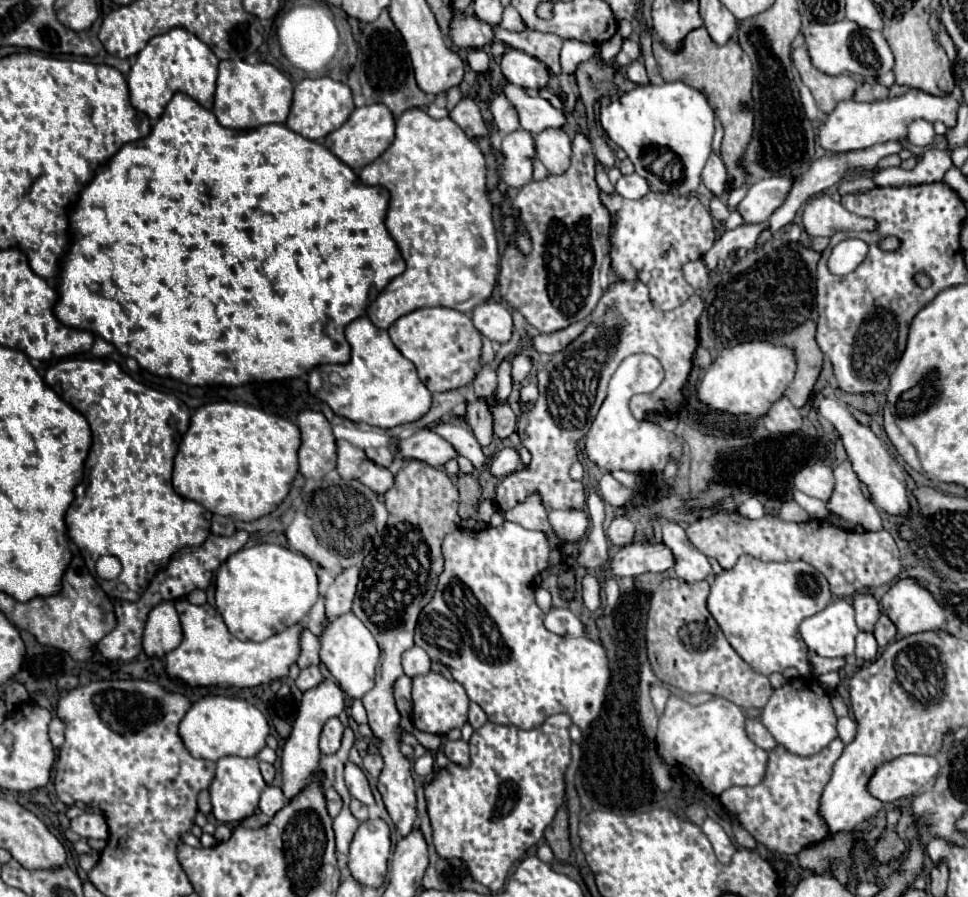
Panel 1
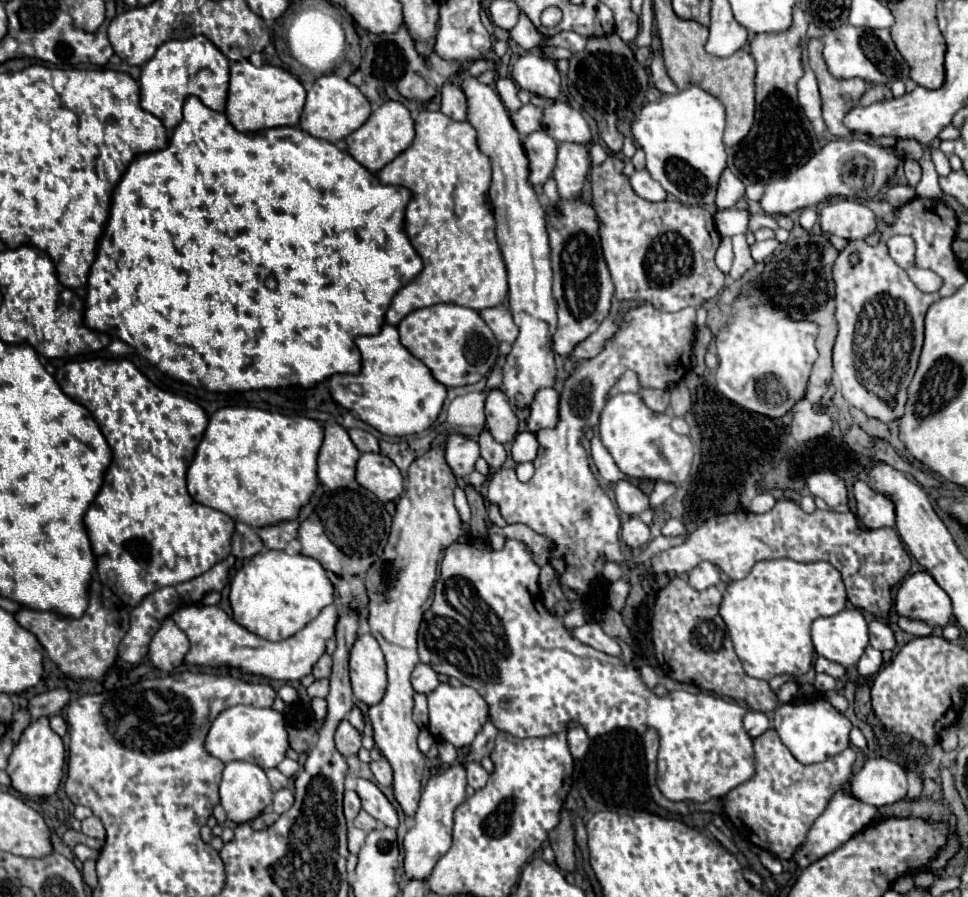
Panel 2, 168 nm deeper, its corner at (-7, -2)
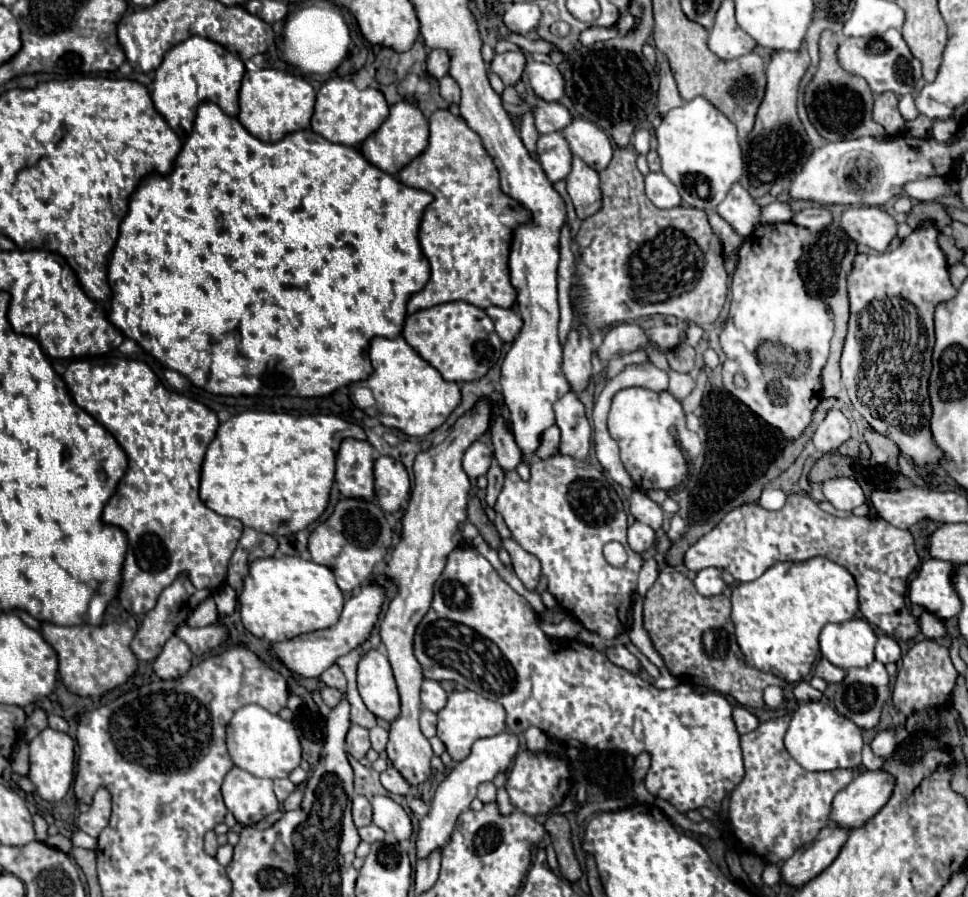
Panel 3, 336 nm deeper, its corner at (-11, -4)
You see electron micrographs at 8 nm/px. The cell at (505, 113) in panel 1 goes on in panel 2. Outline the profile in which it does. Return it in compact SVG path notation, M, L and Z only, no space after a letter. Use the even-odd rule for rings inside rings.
M532 103L522 105L522 109L518 113L512 113L512 123L516 125L516 129L522 137L538 131L542 127L542 107L536 107Z

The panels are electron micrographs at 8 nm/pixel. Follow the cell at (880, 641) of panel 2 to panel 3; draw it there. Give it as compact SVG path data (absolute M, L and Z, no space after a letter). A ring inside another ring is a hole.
M880 635L876 643L876 659L882 663L896 663L900 659L900 645L896 643L896 639L892 639L890 635Z

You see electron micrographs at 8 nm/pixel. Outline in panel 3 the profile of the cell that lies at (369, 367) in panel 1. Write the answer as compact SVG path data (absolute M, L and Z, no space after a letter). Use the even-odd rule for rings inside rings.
M402 335L394 339L374 337L370 341L370 361L374 371L358 385L372 389L376 399L376 419L388 429L398 429L408 437L428 435L440 427L460 403L458 385L444 381L442 375L404 341Z

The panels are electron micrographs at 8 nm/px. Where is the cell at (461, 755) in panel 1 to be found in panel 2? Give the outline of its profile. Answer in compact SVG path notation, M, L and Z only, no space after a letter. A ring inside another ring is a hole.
M472 761L472 763L466 763L466 771L468 771L468 785L472 789L482 789L488 781L488 773L482 769L480 763Z

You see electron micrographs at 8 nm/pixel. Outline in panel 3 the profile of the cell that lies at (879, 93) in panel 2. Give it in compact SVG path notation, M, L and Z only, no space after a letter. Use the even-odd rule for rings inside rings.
M890 91L876 95L872 119L880 123L890 135L898 135L904 129L904 117L898 111L898 97Z

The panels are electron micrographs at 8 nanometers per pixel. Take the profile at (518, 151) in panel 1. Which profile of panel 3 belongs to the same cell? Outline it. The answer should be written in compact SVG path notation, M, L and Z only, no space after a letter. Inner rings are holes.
M548 133L538 137L536 157L548 177L550 183L562 181L570 171L570 147L568 141L560 133Z

